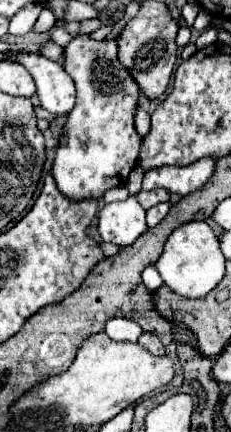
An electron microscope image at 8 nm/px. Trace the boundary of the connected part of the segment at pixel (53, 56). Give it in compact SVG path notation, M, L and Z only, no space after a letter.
M46 42L46 44L44 44L42 54L44 54L46 58L50 58L50 60L60 60L60 58L62 58L62 54L64 54L64 48L62 48L62 46L58 46L56 42Z

